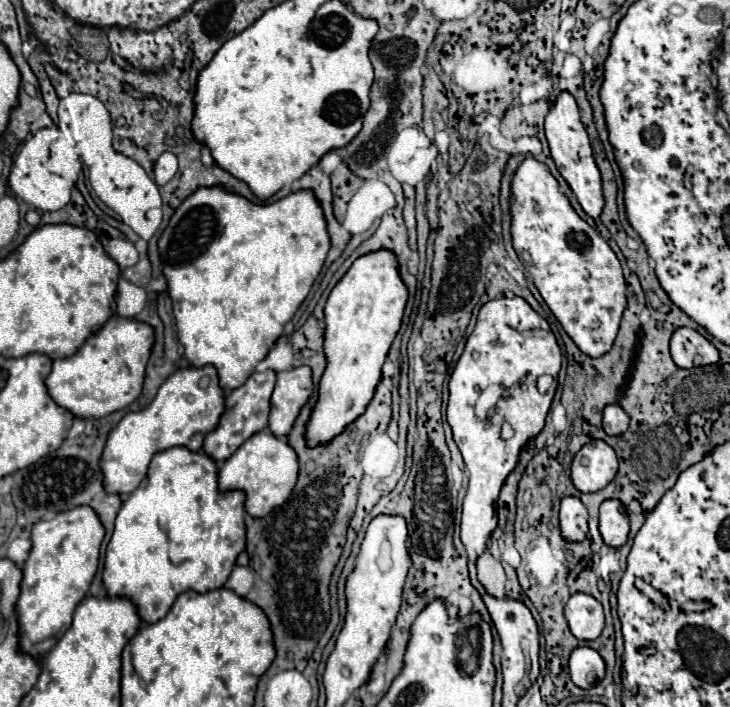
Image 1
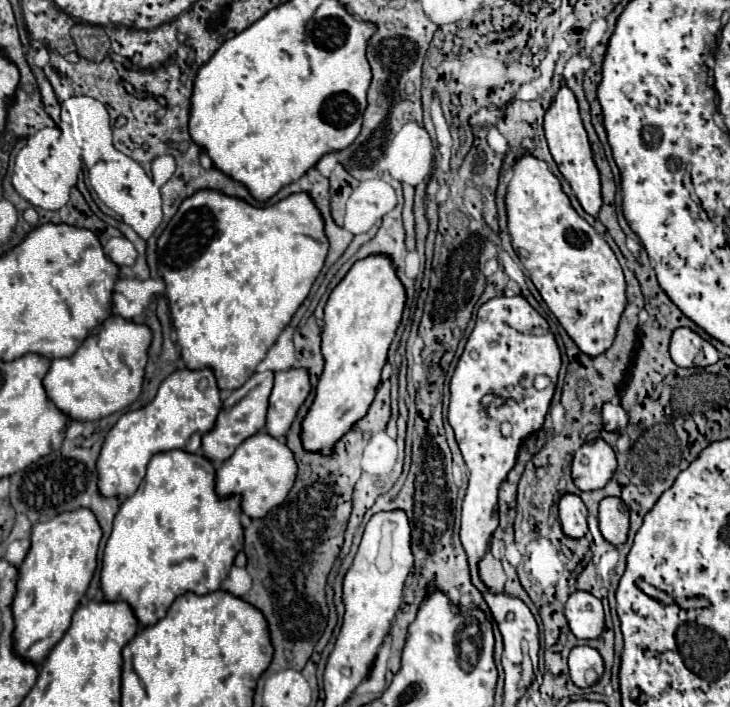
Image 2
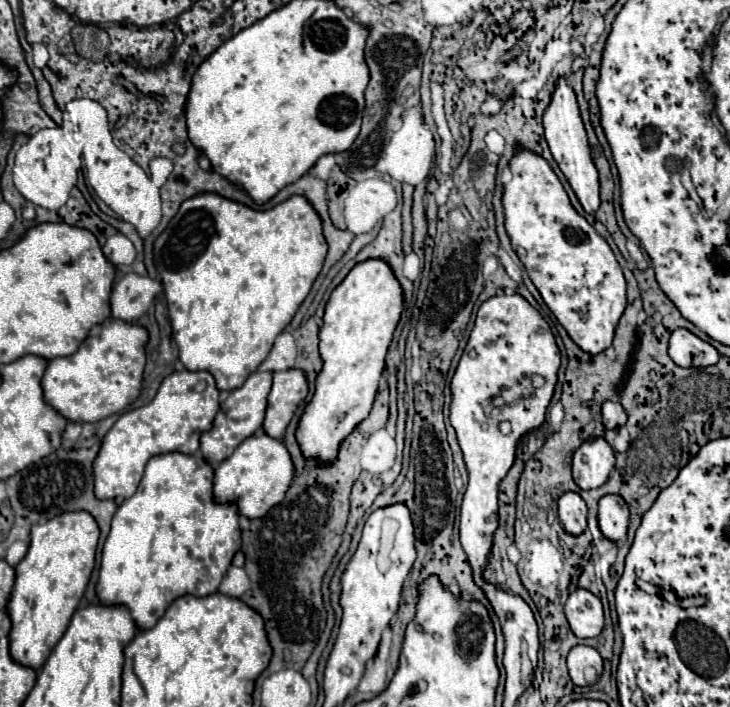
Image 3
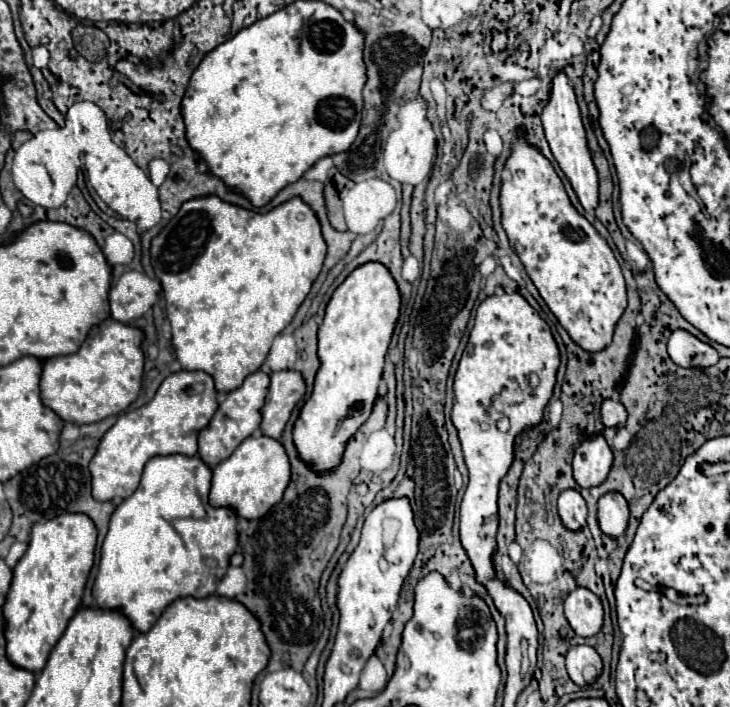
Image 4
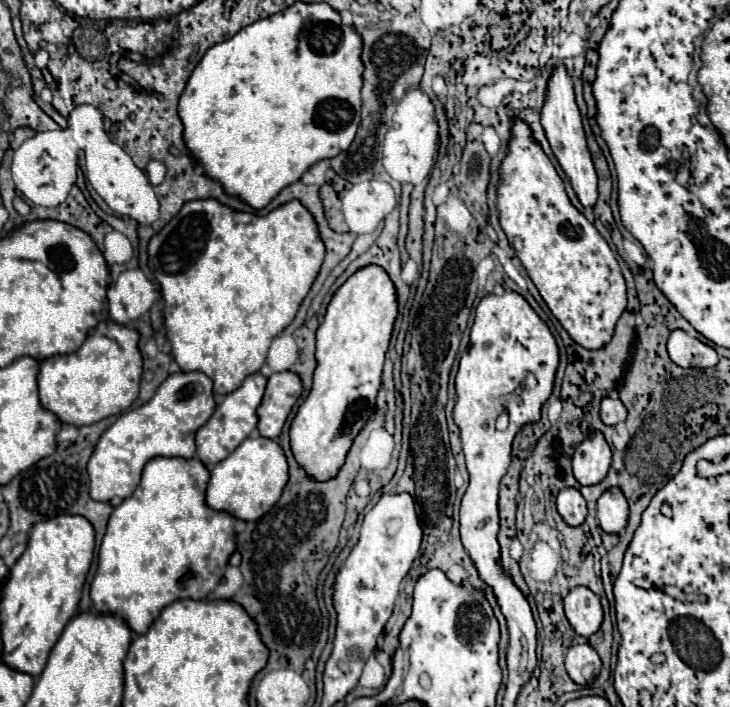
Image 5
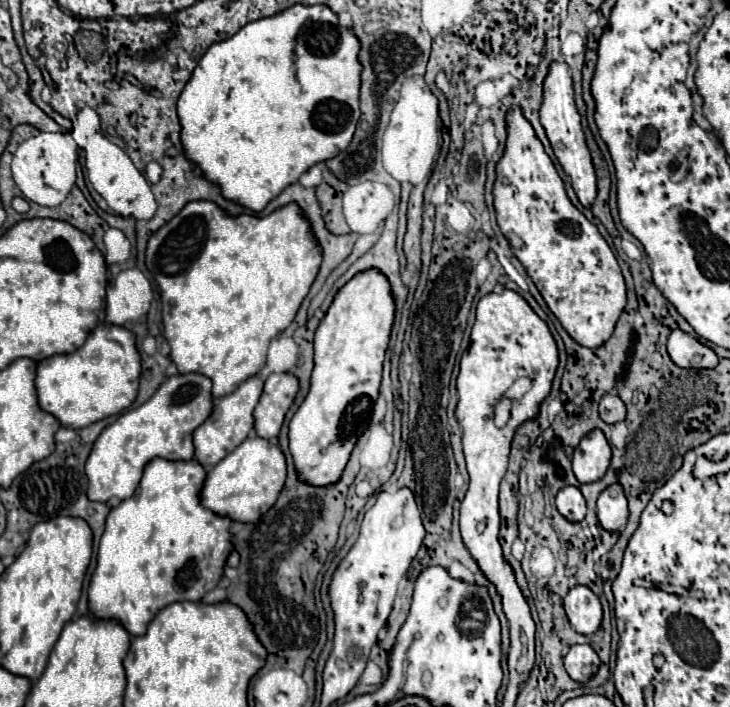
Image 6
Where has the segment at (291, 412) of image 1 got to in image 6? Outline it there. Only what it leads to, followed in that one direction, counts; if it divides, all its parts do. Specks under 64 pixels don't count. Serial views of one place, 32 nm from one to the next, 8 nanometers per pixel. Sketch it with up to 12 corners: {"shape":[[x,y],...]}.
{"shape":[[270,374],[254,410],[254,428],[276,438],[294,404],[294,374]]}

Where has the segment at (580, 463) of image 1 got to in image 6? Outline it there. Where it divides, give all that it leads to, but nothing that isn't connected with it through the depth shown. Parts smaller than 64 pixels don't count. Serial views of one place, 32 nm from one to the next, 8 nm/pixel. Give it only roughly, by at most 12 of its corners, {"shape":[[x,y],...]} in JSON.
{"shape":[[592,430],[572,454],[580,484],[598,482],[610,466],[610,444]]}

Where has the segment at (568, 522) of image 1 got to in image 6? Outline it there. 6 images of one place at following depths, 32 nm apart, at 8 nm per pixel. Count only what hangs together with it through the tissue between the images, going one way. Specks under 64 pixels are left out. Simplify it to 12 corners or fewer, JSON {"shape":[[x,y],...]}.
{"shape":[[576,486],[556,494],[556,508],[568,522],[582,522],[586,500]]}

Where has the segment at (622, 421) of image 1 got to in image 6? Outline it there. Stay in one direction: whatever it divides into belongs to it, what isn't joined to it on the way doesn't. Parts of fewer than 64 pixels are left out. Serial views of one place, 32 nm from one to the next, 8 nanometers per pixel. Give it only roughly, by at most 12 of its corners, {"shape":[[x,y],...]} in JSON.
{"shape":[[618,396],[600,400],[600,418],[606,424],[622,422],[626,406]]}

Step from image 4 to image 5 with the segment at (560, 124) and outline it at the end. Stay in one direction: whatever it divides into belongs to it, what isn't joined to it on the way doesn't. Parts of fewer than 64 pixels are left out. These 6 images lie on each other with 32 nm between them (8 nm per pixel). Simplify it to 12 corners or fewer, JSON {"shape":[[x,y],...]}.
{"shape":[[564,66],[548,80],[542,126],[586,210],[598,176]]}

